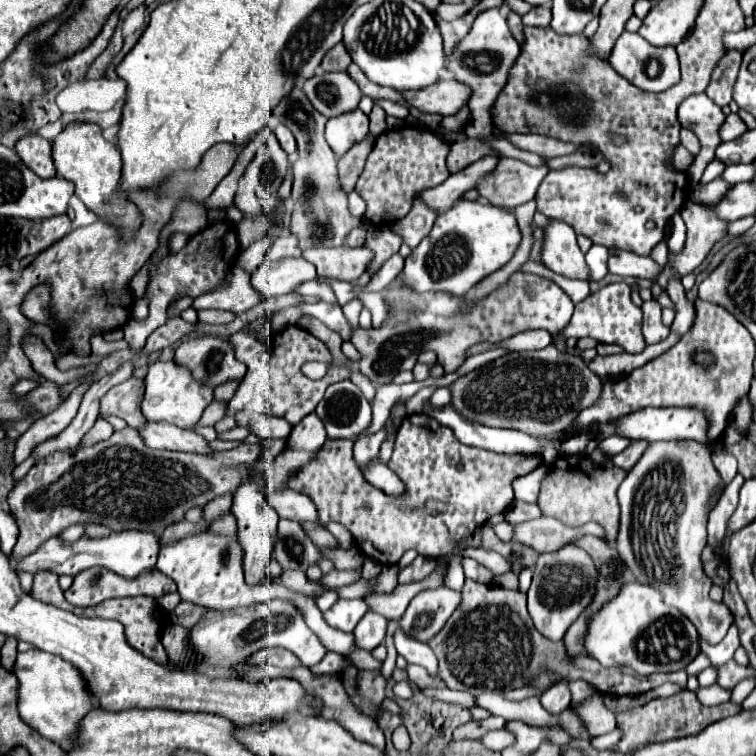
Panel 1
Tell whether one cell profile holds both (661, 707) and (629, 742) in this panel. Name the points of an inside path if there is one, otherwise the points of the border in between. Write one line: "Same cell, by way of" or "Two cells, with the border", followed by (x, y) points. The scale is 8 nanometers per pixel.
Same cell, by way of (653, 722)

